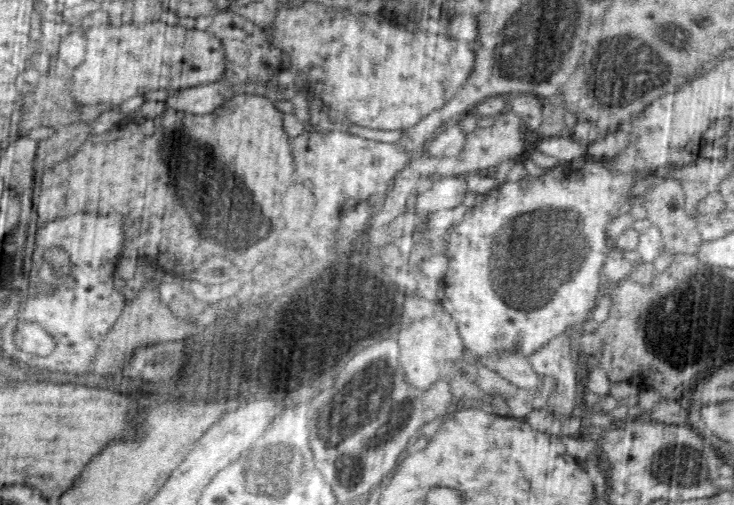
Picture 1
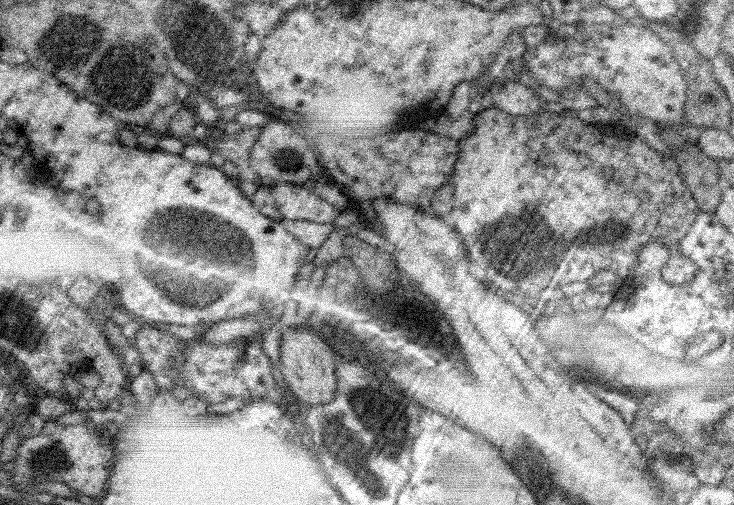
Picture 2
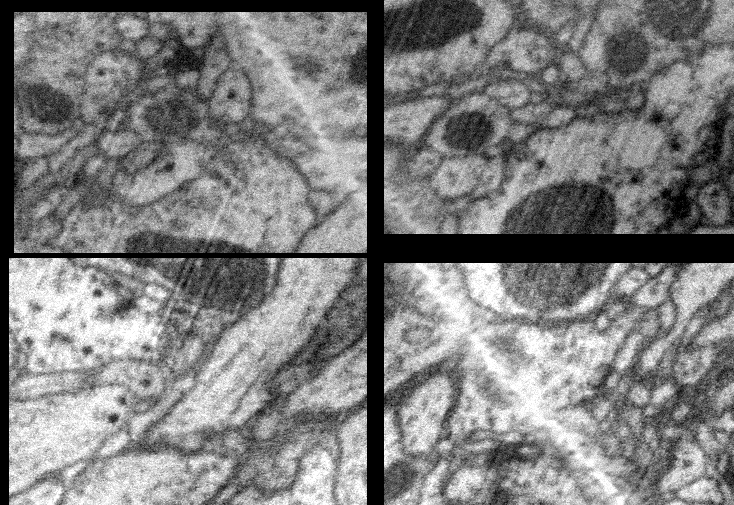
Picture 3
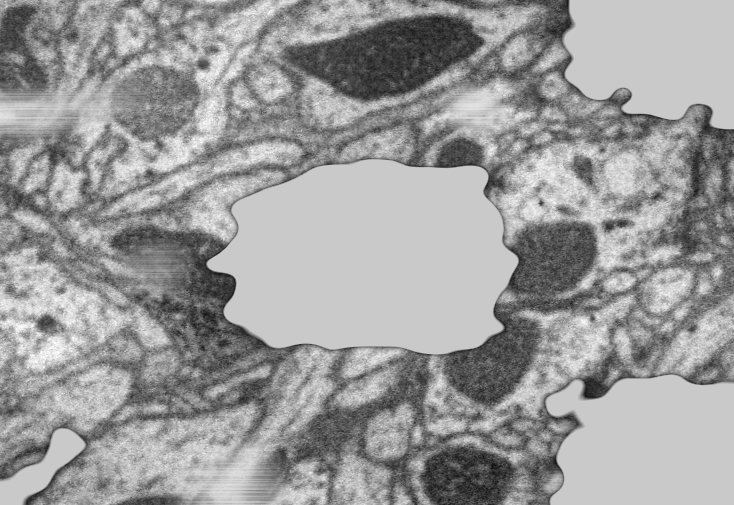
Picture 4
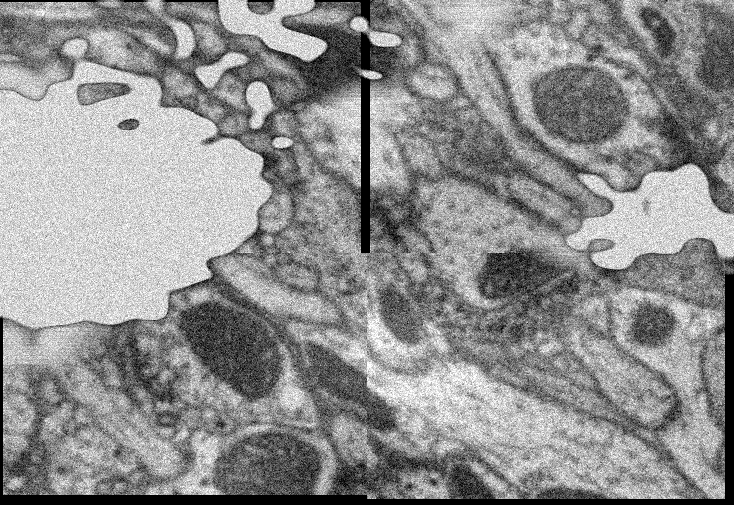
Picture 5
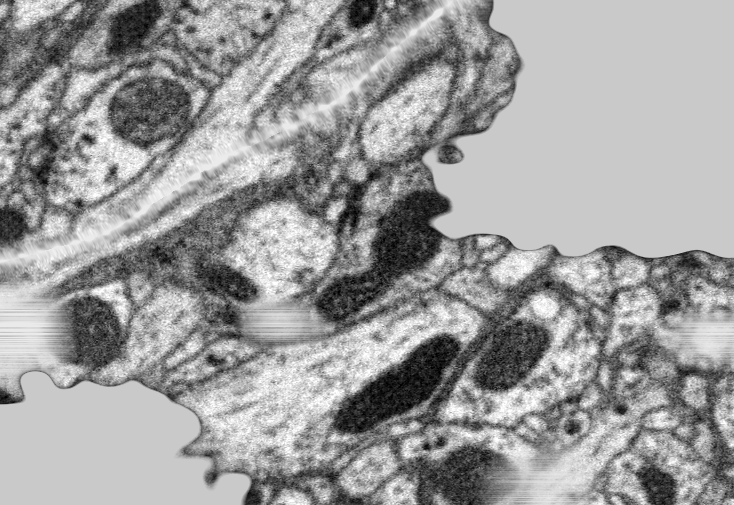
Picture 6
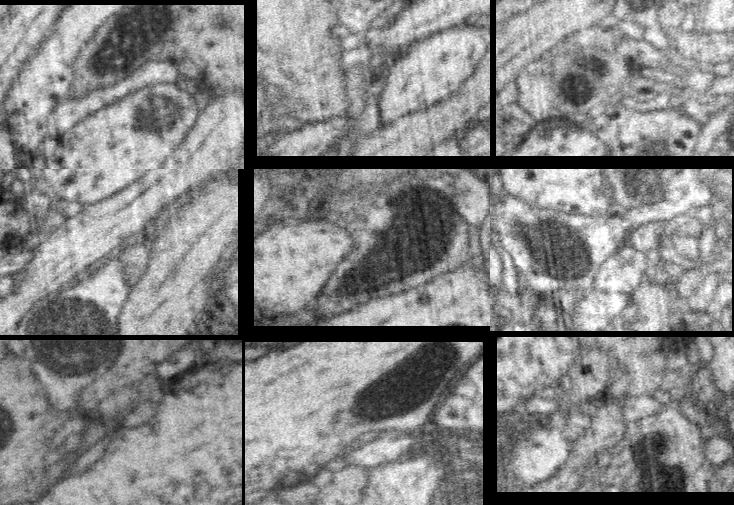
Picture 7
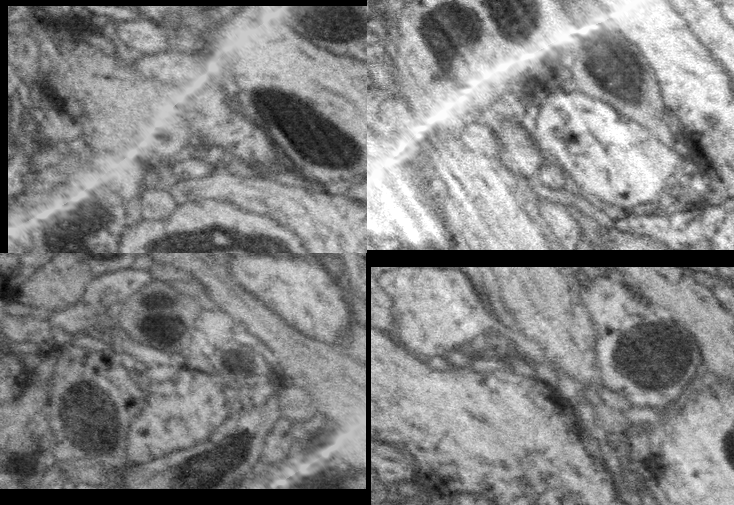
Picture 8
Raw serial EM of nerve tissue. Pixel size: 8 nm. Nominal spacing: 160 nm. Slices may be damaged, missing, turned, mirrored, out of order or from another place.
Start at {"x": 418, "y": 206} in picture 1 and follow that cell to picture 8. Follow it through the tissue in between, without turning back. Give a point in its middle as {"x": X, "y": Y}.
{"x": 277, "y": 442}

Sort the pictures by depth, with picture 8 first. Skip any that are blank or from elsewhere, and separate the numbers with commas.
8, 7, 6, 5, 4, 3, 2, 1

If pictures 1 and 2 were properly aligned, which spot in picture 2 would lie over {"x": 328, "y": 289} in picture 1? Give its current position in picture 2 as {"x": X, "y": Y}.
{"x": 413, "y": 293}

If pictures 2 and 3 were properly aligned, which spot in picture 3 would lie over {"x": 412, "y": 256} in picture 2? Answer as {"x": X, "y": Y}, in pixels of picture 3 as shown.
{"x": 343, "y": 264}

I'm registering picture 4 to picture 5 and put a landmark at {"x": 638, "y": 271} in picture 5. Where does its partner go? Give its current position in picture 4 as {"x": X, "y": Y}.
{"x": 86, "y": 277}

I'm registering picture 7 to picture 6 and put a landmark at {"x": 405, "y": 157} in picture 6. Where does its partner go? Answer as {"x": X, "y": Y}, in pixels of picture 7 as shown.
{"x": 409, "y": 148}

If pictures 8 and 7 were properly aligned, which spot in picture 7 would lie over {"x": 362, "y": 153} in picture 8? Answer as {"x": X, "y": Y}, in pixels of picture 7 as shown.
{"x": 366, "y": 400}

